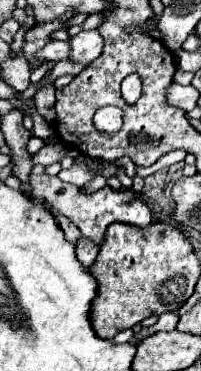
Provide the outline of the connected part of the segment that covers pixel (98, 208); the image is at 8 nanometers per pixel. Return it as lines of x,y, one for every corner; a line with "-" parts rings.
36,164
32,170
32,196
36,200
50,202
54,210
58,210
66,218
70,218
80,228
80,232
86,238
90,238
94,244
102,244
106,228
114,222
126,222
126,224
134,224
138,228
144,228
152,222
152,212
148,210
148,206
142,200
136,198
136,192
132,192
132,190
114,192
110,186
106,186
104,190
98,190
98,192
86,196
80,192
80,188
62,182
58,176
44,174
44,166
40,166
40,164

